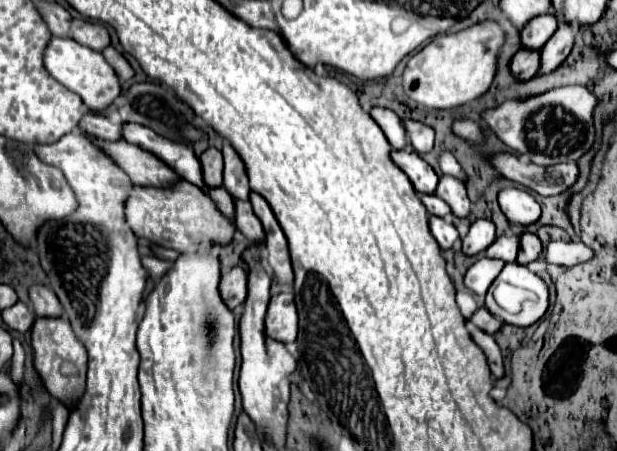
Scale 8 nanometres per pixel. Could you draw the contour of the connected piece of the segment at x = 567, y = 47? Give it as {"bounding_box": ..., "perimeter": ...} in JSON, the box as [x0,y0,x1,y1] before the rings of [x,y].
{"bounding_box":[536,24,574,76],"perimeter":[[[560,24],[554,36],[546,42],[546,46],[540,50],[540,70],[536,76],[546,76],[554,72],[570,54],[574,44],[574,30],[568,24]]]}

